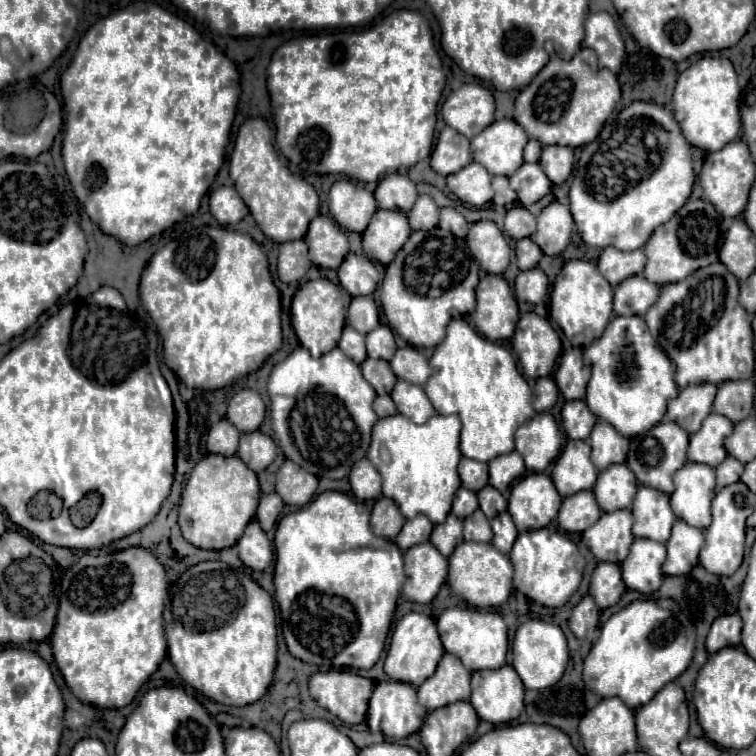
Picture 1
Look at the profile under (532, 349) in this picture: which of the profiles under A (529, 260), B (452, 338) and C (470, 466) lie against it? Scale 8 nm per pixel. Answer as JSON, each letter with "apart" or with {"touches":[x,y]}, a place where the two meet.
{"A":"apart","B":{"touches":[518,364]},"C":"apart"}

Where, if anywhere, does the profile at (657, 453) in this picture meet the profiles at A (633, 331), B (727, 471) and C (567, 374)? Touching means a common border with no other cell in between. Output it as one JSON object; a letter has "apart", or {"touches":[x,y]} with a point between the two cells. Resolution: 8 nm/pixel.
{"A":{"touches":[647,430]},"B":"apart","C":"apart"}

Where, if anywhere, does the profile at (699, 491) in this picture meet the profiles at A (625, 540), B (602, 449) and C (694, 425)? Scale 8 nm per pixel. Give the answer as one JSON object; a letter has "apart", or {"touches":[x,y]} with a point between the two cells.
{"A":"apart","B":"apart","C":"apart"}

